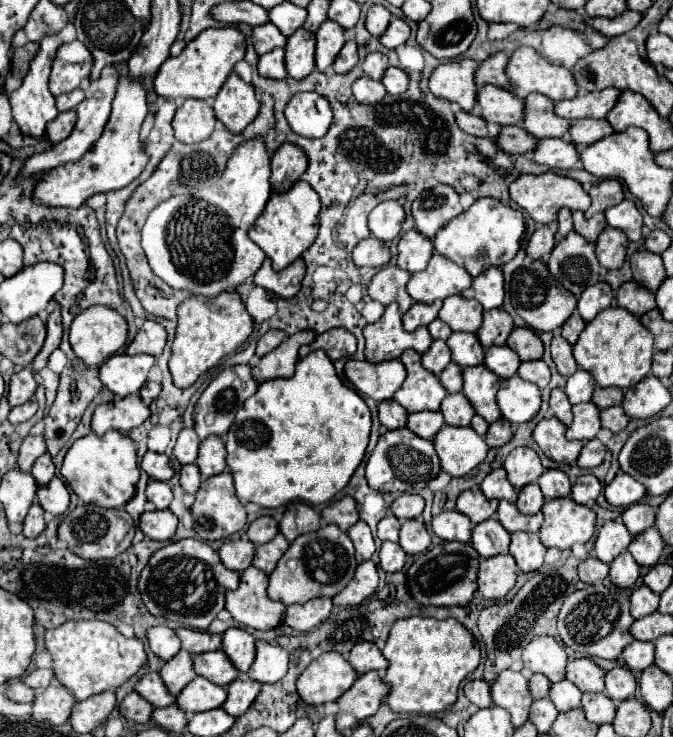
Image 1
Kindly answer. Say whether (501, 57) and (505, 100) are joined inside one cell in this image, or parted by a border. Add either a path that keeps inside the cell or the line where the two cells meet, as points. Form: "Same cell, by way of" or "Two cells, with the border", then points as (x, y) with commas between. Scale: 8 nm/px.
Two cells, with the border (477, 89), (480, 89), (485, 85), (491, 84), (498, 86), (498, 88), (504, 88), (504, 90), (513, 90)

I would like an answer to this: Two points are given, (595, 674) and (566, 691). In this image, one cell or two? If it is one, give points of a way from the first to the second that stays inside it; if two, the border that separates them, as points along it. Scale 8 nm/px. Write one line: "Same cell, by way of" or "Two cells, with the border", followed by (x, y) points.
Two cells, with the border (565, 679), (570, 680), (570, 682), (572, 682), (572, 684), (575, 684), (583, 693)

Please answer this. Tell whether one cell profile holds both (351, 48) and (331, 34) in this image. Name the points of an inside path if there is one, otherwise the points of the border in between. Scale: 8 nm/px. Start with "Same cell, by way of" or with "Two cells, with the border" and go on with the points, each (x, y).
Two cells, with the border (331, 70), (332, 64), (334, 64), (334, 60), (336, 60), (338, 54), (340, 53), (340, 50), (342, 50), (344, 44), (347, 42)

